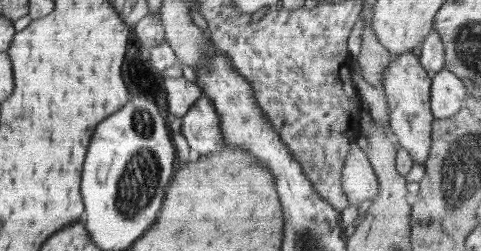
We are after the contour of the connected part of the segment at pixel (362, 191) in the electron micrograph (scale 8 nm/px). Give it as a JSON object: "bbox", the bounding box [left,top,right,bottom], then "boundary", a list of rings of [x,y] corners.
{"bbox":[342,144,378,206],"boundary":[[[358,144],[349,148],[344,167],[342,167],[342,188],[350,206],[374,201],[378,193],[378,178],[370,165],[367,154]]]}

